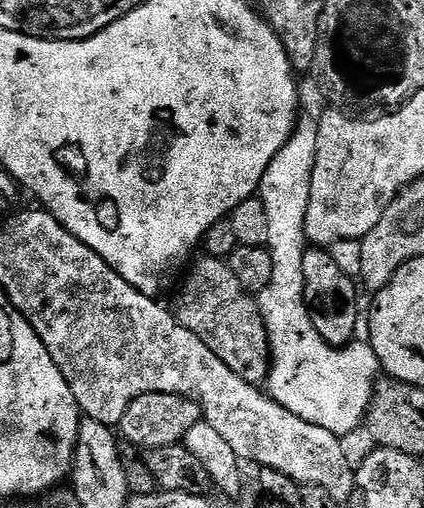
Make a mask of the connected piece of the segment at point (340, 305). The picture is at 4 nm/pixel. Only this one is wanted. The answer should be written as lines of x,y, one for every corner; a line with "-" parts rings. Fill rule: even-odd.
310,248
304,256
304,292
310,319
320,336
330,346
339,348
355,341
358,330
358,290
360,286
332,260
329,249

